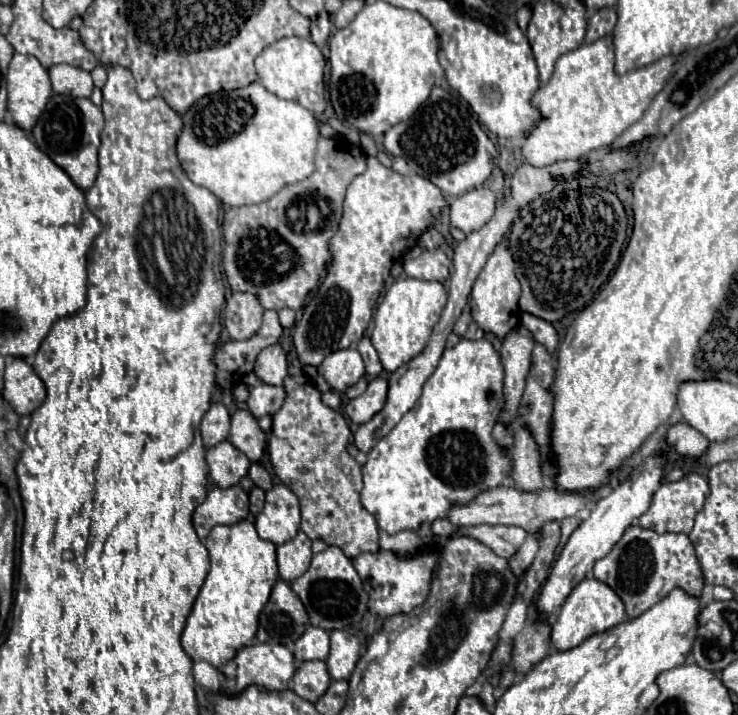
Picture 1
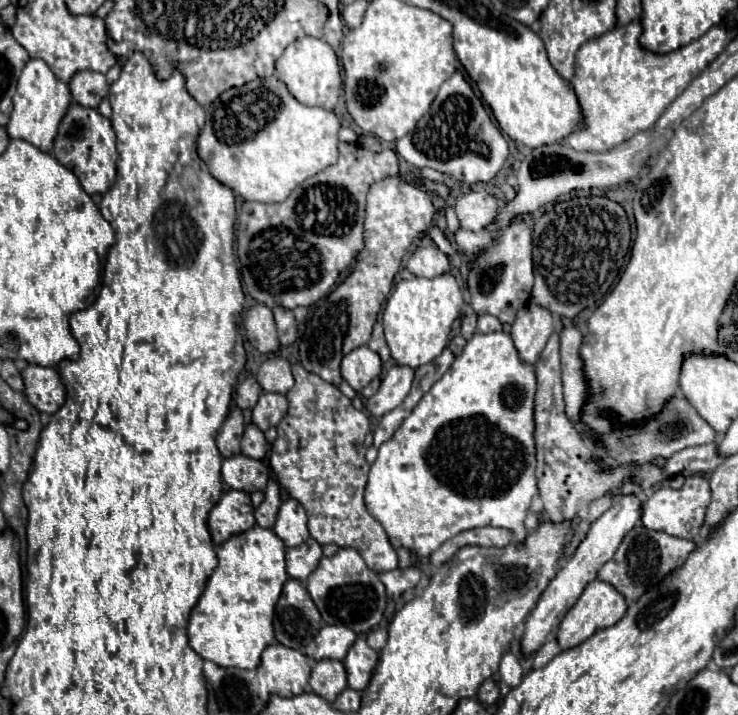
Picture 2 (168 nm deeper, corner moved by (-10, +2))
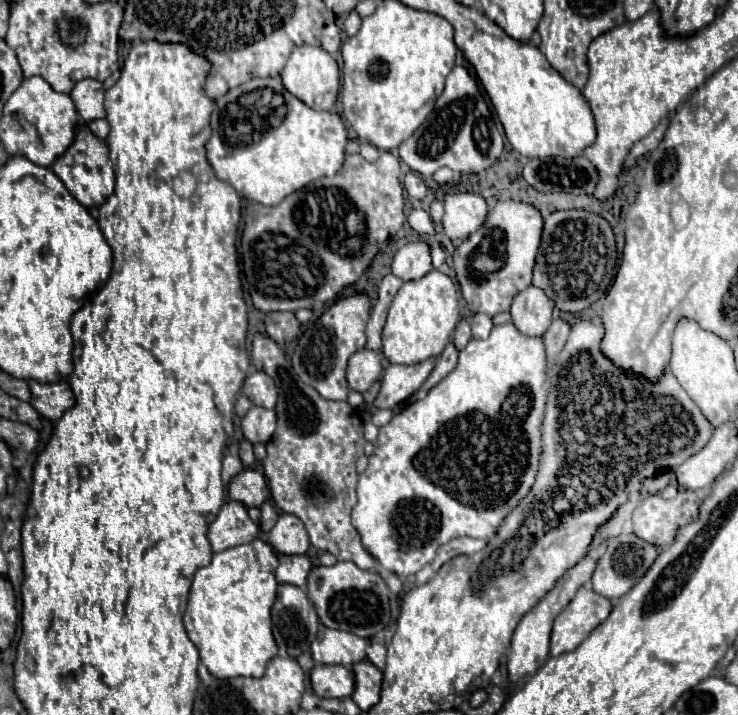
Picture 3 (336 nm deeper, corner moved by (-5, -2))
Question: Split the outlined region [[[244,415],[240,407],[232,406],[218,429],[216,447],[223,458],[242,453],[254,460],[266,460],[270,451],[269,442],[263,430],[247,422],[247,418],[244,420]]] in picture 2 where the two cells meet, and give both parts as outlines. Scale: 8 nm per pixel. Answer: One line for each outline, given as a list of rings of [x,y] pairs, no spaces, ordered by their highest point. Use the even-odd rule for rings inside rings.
[[[232,406],[218,429],[216,447],[223,458],[241,453],[241,438],[247,422],[247,418],[242,418],[244,415],[245,412],[240,407]]]
[[[246,422],[241,438],[241,453],[251,459],[263,461],[268,458],[269,451],[270,445],[263,430],[254,423]]]

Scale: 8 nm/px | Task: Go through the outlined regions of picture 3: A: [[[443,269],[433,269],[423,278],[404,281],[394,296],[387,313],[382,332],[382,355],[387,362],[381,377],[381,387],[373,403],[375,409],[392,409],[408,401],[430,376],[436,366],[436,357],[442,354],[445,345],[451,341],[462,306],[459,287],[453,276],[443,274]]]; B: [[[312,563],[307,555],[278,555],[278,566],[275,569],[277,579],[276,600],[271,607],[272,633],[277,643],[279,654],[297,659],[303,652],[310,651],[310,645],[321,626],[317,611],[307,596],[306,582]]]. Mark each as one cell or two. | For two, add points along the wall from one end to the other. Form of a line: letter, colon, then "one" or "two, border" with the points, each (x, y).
A: two, border (435, 357), (428, 357), (410, 364), (387, 364)
B: two, border (278, 584), (292, 583), (305, 589)

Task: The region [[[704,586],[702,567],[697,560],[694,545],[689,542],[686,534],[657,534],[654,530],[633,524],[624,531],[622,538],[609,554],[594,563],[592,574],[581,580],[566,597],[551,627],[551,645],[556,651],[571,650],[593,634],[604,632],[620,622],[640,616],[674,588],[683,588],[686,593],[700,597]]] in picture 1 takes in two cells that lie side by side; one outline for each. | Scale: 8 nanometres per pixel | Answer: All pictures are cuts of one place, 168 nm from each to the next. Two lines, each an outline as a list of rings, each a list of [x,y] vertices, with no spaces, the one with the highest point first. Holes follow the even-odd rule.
[[[637,524],[628,527],[609,554],[594,563],[591,575],[618,594],[627,619],[640,616],[674,588],[683,588],[686,593],[700,597],[705,586],[694,545],[686,534],[657,534]]]
[[[590,575],[581,580],[566,597],[551,627],[550,642],[556,651],[571,650],[593,634],[609,630],[623,621],[627,621],[627,617],[621,598],[610,586]]]

